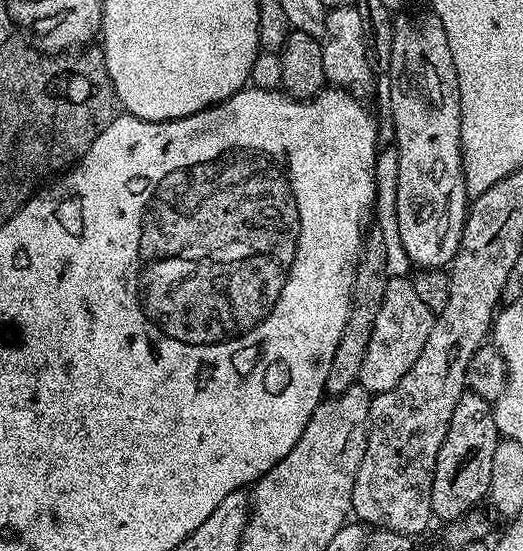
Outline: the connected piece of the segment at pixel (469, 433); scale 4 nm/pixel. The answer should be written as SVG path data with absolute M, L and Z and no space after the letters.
M463 392L457 407L453 407L453 419L449 419L445 443L441 443L435 464L431 511L438 520L440 517L446 523L458 522L478 506L475 504L479 500L488 496L493 455L500 440L492 402L476 393Z

